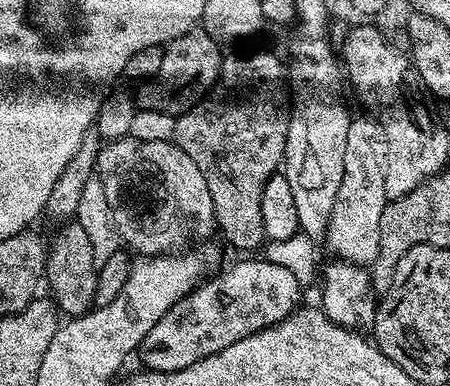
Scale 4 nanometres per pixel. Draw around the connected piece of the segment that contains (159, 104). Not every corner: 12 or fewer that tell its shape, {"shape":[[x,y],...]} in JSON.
{"shape":[[202,30],[163,50],[138,107],[173,117],[214,88],[224,57]]}

